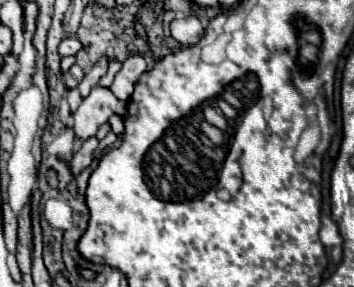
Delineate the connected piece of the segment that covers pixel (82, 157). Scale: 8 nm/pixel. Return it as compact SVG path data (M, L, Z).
M89 138L89 140L83 142L81 150L75 152L75 156L73 156L73 160L71 160L71 174L73 174L73 176L81 174L81 170L91 164L91 160L93 160L93 150L97 148L97 144L99 144L97 138Z

